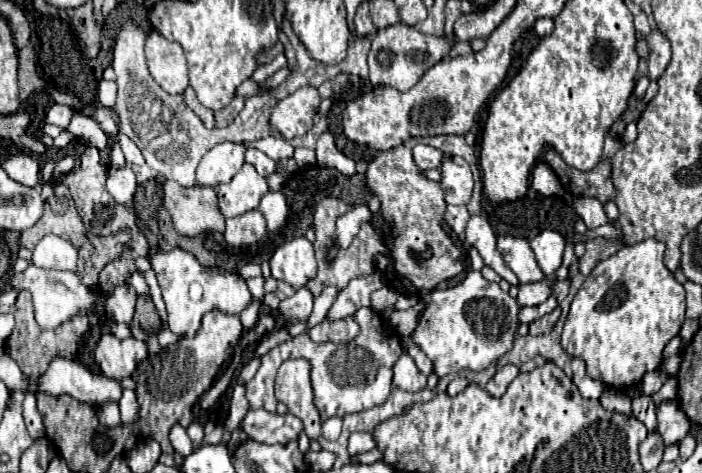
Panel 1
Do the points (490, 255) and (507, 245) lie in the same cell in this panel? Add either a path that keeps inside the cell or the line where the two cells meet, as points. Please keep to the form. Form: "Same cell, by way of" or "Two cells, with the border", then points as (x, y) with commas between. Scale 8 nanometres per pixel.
Two cells, with the border (497, 235), (496, 248), (500, 252), (501, 257), (503, 257), (505, 265), (520, 280), (521, 286)

